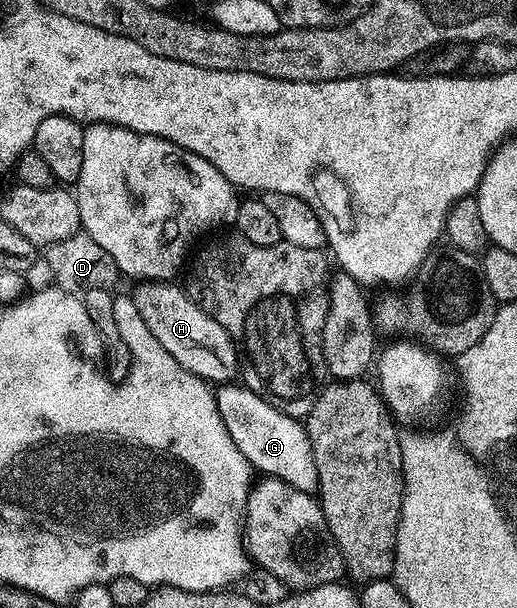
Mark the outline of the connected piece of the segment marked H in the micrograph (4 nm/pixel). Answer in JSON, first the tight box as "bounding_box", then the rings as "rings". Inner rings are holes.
{"bounding_box":[132,281,240,383],"rings":[[[142,281],[132,290],[134,306],[144,319],[144,327],[156,335],[160,347],[192,375],[207,383],[230,383],[240,373],[240,354],[228,331],[191,299],[189,292],[170,281]]]}

